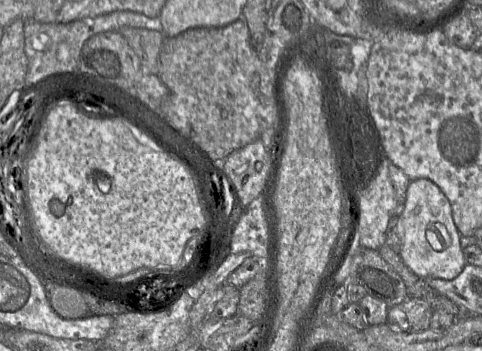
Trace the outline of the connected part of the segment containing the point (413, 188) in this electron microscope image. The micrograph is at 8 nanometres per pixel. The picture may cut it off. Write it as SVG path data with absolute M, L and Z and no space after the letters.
M427 178L411 180L406 200L400 207L400 256L407 267L419 278L456 278L466 265L460 245L460 233L453 221L452 208L441 189Z

